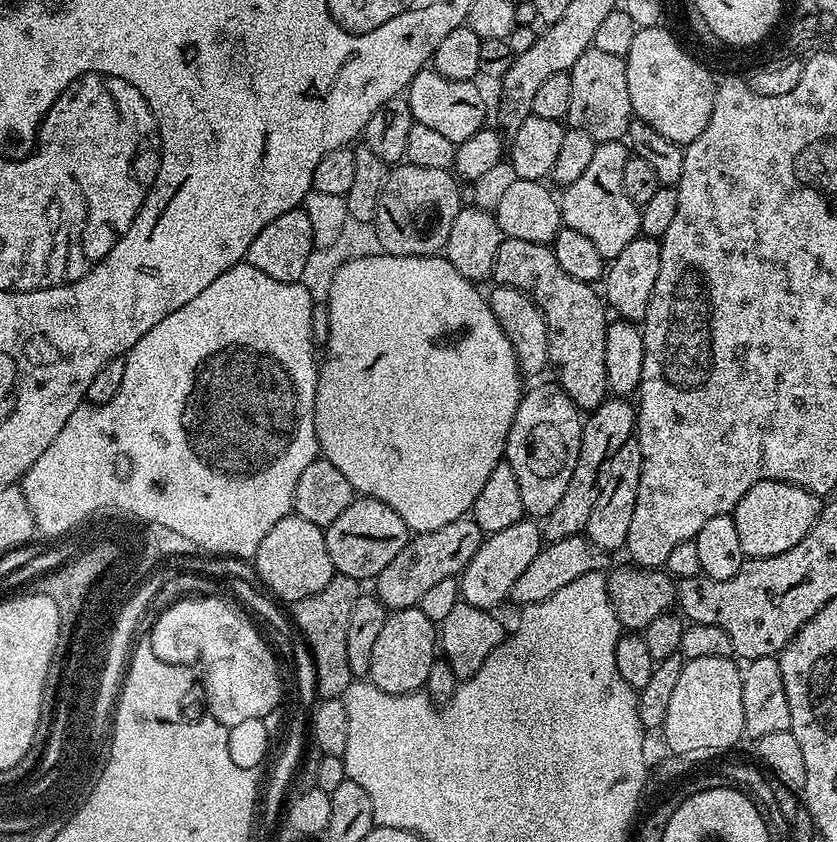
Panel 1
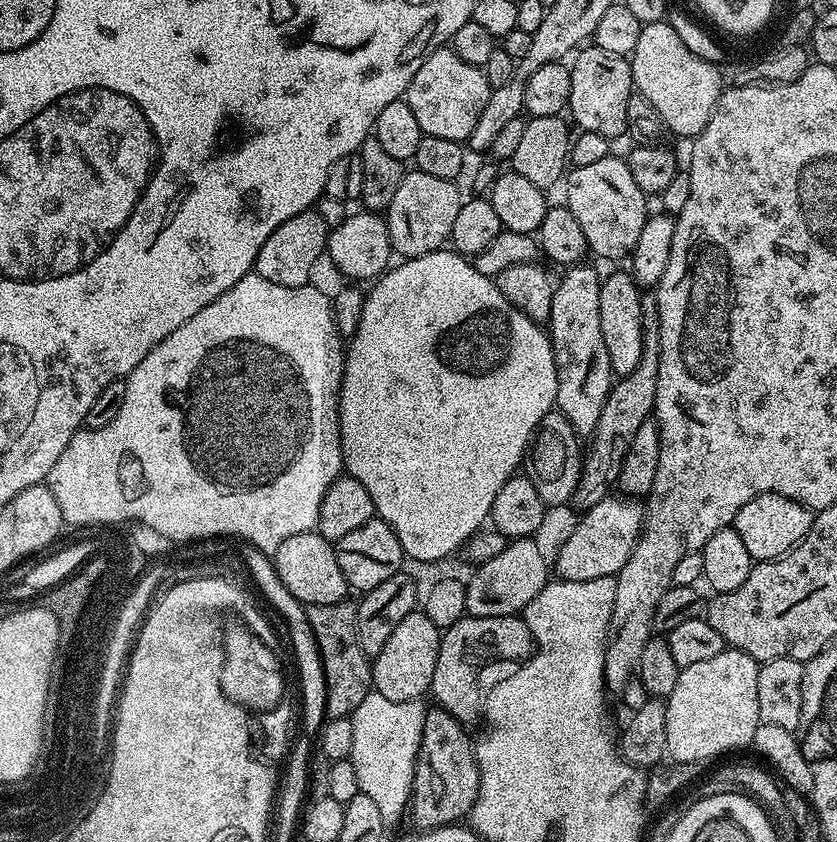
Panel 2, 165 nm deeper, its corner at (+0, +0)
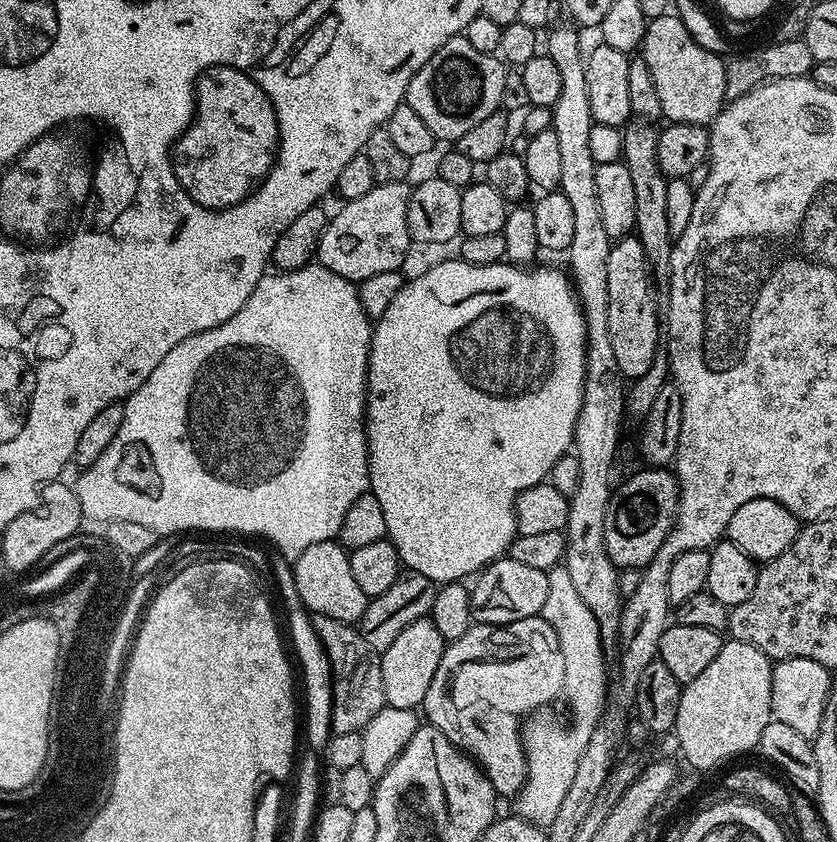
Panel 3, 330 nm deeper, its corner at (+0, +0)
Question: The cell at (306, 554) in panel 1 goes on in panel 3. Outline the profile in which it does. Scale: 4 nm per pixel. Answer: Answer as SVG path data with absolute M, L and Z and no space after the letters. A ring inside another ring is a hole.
M336 540L314 542L307 550L302 550L292 564L294 586L298 590L298 598L302 598L305 608L312 616L338 618L338 622L356 624L366 610L369 597L362 594L358 582L350 570L349 549Z

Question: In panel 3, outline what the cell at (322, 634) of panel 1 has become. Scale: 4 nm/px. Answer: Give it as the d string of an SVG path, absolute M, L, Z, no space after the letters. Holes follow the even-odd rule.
M312 616L311 621L312 630L318 634L326 650L326 658L330 662L332 671L332 732L335 734L361 733L364 731L366 722L370 722L370 718L374 718L374 714L378 714L378 710L386 706L380 656L373 652L356 624L338 622L338 618L326 618L325 616Z

